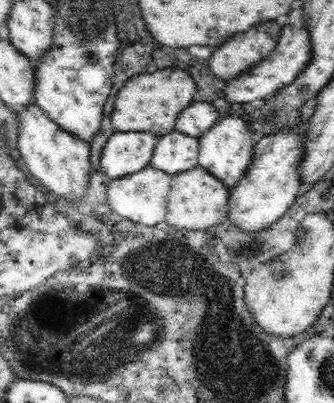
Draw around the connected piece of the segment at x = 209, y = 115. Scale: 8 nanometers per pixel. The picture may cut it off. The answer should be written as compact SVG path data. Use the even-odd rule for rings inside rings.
M194 102L192 106L188 106L188 110L184 110L178 116L176 130L199 139L202 134L208 132L218 122L219 118L218 110L212 104Z

